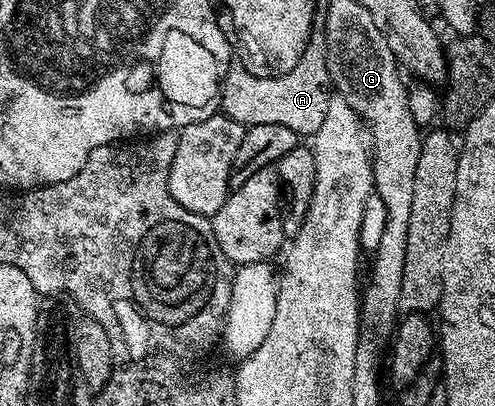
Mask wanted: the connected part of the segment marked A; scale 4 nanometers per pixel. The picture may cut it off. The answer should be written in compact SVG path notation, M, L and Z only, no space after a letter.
M316 35L308 42L297 66L281 77L258 78L243 67L229 69L220 89L218 105L224 108L221 109L223 116L245 127L258 123L282 123L282 127L290 127L290 131L311 135L322 127L322 119L326 119L329 96L328 48L324 46L323 36Z

